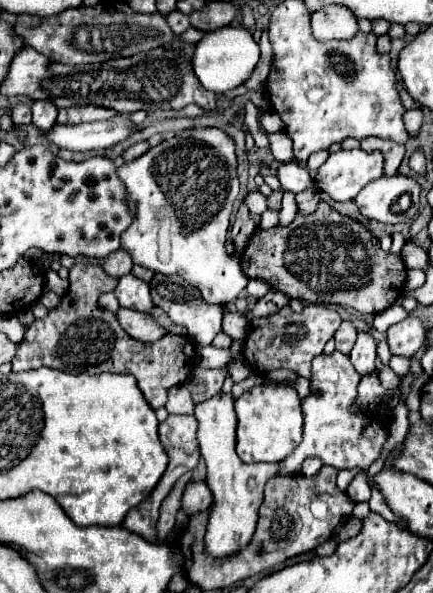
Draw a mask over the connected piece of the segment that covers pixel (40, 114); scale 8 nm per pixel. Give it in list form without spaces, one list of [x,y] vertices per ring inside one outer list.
[[[35,101],[31,109],[33,109],[33,119],[31,119],[31,123],[33,123],[39,131],[47,133],[47,131],[55,125],[57,107],[55,107],[53,103],[49,103],[49,101]]]

